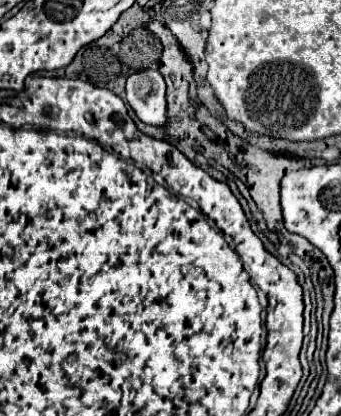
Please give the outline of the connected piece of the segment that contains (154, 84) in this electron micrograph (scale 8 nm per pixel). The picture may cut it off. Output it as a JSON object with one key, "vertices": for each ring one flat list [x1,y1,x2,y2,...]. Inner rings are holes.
{"vertices":[[157,70,133,72,125,84,125,98,141,122,157,128,167,124,165,82]]}

